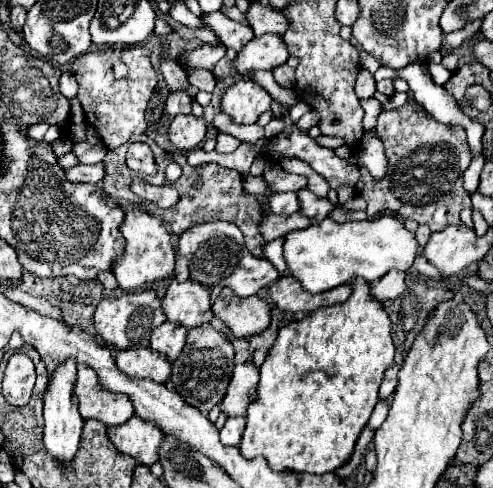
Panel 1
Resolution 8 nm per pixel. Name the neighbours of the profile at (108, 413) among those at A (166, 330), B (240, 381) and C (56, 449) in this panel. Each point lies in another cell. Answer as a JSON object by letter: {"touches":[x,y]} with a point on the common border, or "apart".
{"A":"apart","B":"apart","C":{"touches":[75,395]}}

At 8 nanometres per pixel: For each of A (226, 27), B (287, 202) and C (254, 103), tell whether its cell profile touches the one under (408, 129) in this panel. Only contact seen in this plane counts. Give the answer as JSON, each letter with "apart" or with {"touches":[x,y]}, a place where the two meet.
{"A":"apart","B":"apart","C":"apart"}

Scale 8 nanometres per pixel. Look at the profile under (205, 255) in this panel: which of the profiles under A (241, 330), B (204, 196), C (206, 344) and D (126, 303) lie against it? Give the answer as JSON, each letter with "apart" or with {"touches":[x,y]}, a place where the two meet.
{"A":{"touches":[238,295]},"B":{"touches":[235,225]},"C":"apart","D":"apart"}

